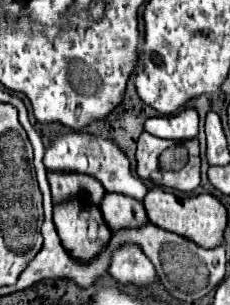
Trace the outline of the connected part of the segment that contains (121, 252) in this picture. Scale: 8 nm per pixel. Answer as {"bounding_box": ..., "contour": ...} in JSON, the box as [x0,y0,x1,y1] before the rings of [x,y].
{"bounding_box":[111,243,155,285],"contour":[[[123,243],[111,255],[111,275],[119,283],[151,285],[155,279],[155,267],[149,257],[135,243]]]}

